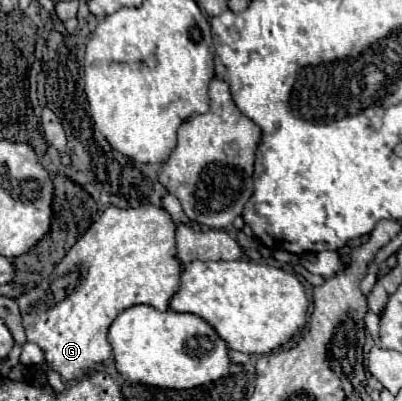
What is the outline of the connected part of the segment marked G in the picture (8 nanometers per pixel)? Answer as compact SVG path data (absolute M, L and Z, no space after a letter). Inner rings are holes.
M143 205L135 209L109 207L69 249L69 253L53 269L51 275L33 291L17 299L27 343L41 347L45 373L57 371L63 383L77 381L111 357L107 329L113 319L133 305L151 305L159 311L167 311L169 299L179 287L179 275L181 265L175 259L175 223L165 209L159 209L155 205Z

